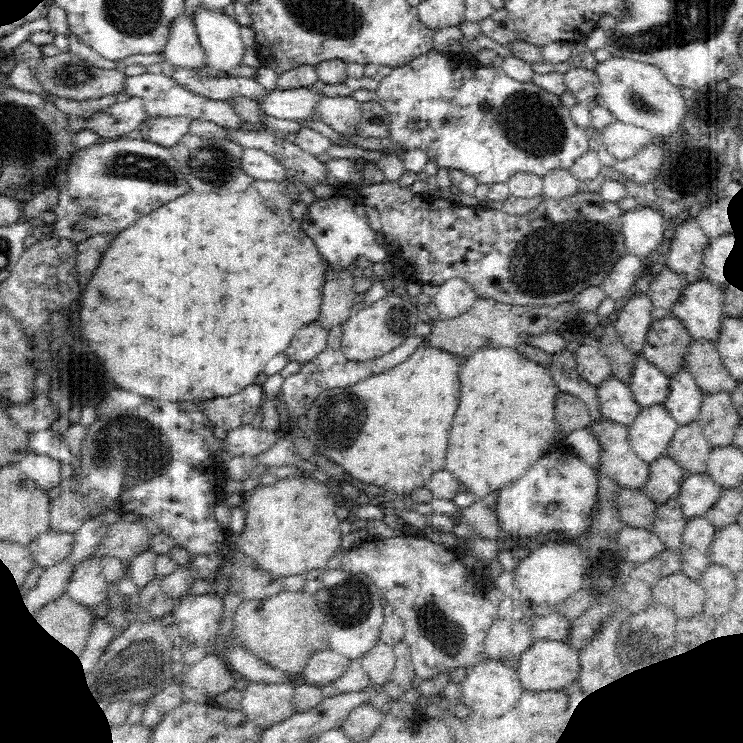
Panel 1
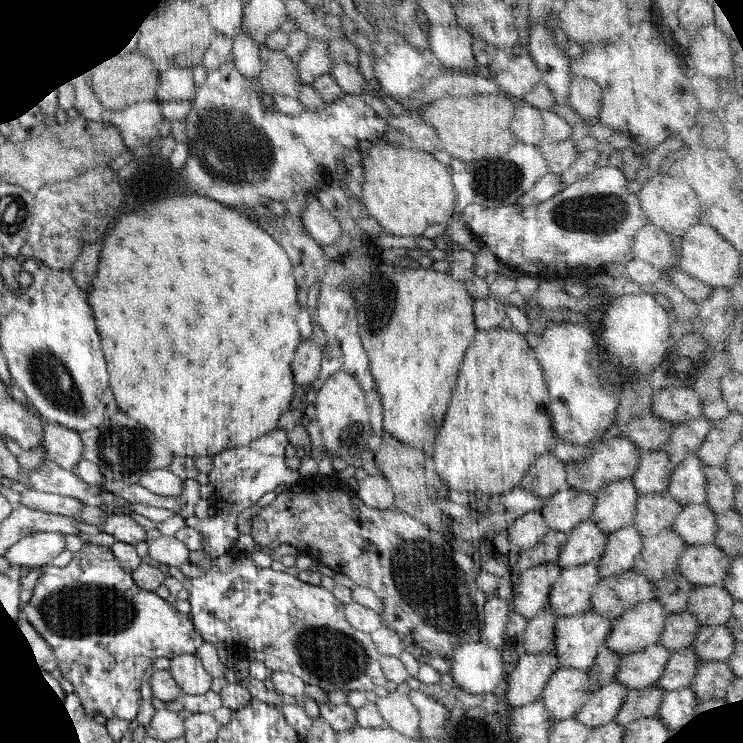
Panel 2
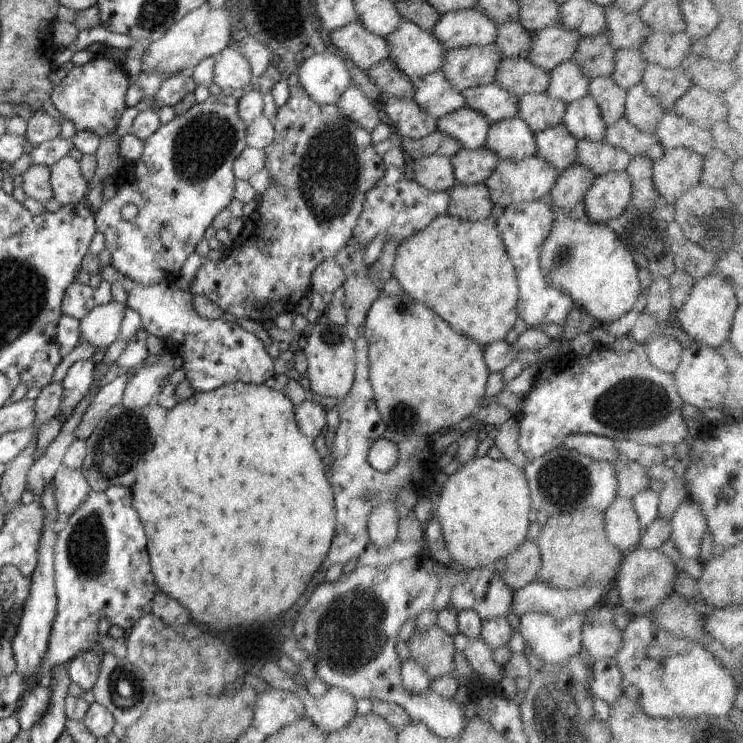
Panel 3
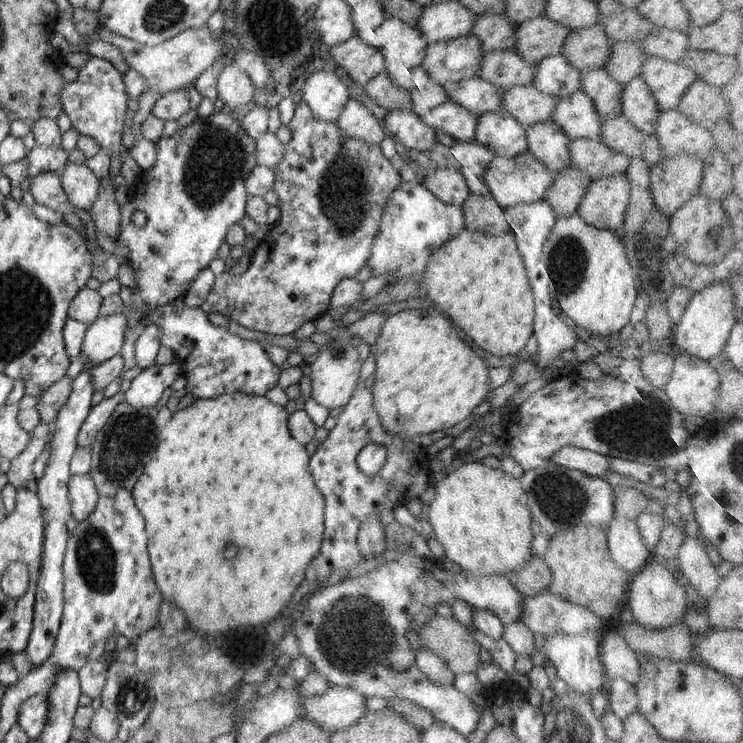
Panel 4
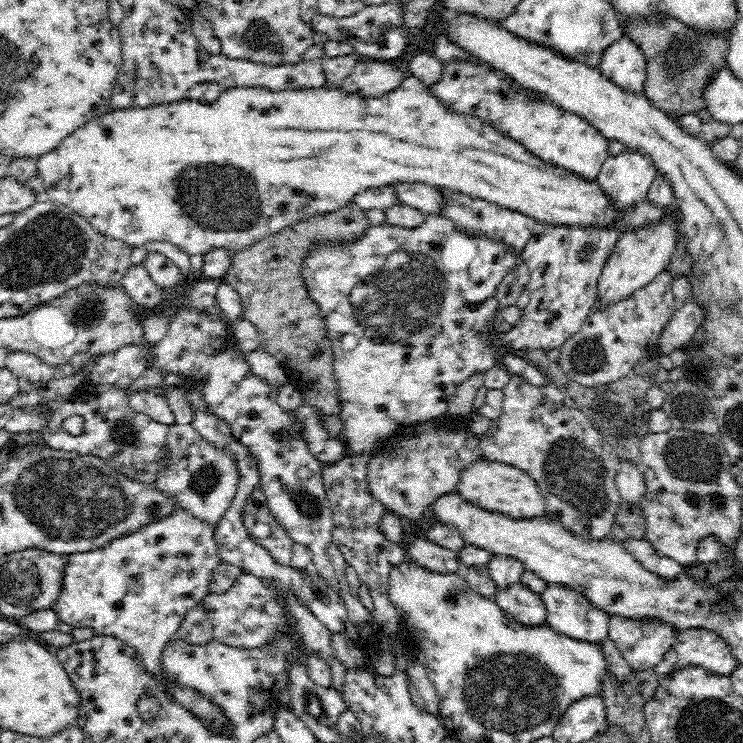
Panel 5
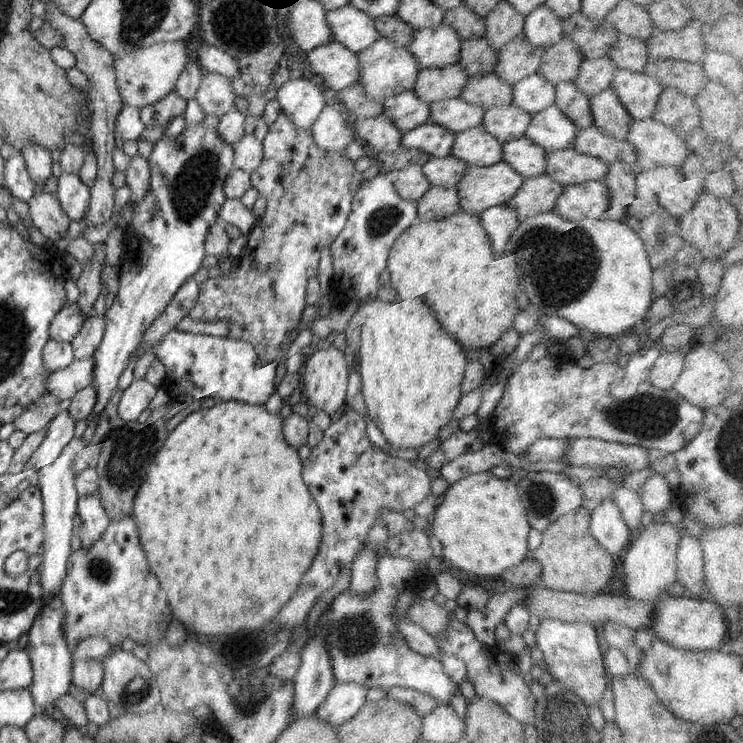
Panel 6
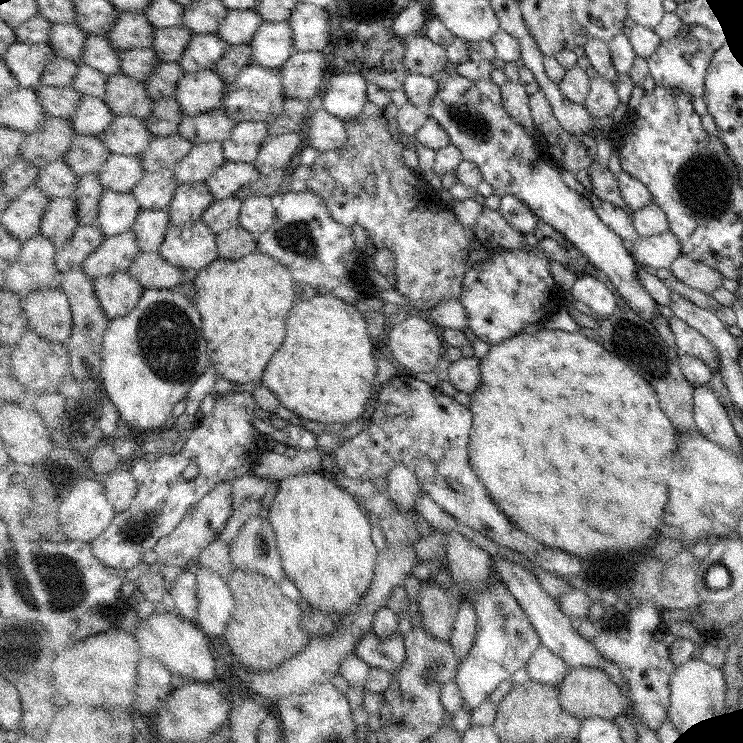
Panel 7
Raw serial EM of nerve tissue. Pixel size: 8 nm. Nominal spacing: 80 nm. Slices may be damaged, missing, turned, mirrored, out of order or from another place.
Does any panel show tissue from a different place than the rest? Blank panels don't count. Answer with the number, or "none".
5

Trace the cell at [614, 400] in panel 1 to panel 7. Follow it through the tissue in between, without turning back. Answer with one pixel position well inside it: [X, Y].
[221, 216]

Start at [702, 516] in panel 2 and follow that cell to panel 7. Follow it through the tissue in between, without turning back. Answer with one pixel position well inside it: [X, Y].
[120, 173]

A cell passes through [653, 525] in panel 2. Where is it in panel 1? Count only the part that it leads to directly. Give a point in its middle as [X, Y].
[689, 448]

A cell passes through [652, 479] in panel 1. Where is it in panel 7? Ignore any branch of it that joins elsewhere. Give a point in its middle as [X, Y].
[150, 228]

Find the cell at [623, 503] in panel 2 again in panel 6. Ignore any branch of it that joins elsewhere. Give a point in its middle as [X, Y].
[479, 149]

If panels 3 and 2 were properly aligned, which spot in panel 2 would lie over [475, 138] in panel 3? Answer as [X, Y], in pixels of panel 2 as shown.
[575, 532]

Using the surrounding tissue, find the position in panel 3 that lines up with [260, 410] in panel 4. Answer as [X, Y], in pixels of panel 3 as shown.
[258, 403]

